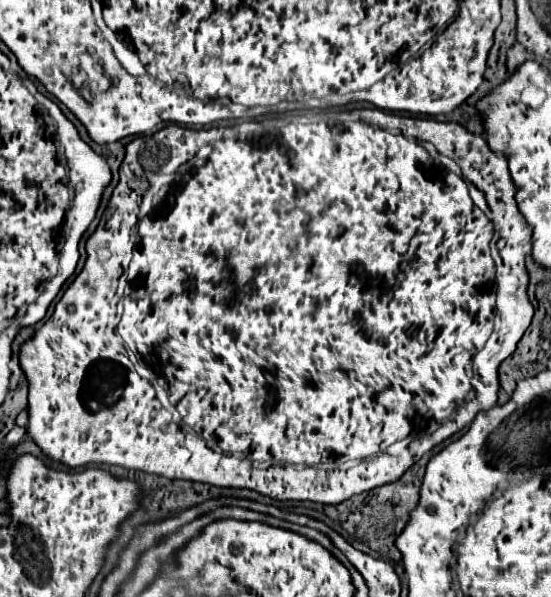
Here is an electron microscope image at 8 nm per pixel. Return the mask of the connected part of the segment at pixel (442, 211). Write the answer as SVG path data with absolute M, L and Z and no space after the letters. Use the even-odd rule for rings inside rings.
M377 107L374 108L362 108L354 109L352 111L344 110L333 110L326 112L323 115L323 111L317 113L306 112L305 110L296 110L290 113L283 113L277 118L265 119L265 121L249 121L249 123L241 123L241 125L235 125L235 127L219 127L219 129L209 129L209 131L191 131L191 129L185 129L185 127L179 127L179 125L169 125L161 131L157 131L155 135L149 135L149 137L137 137L133 139L129 145L125 147L125 158L123 162L131 162L129 167L134 172L135 178L128 179L126 175L121 172L118 185L113 191L110 199L111 205L114 210L109 210L109 207L105 211L99 222L99 227L95 229L95 233L87 239L87 261L85 261L85 267L83 271L77 275L77 279L69 285L69 289L65 291L65 295L61 297L61 301L57 303L55 307L55 313L53 317L35 333L35 337L31 341L27 341L23 347L21 347L21 353L19 353L19 361L21 361L21 369L25 371L27 375L27 381L29 381L29 427L27 427L27 435L43 449L43 453L51 459L57 459L69 467L83 467L83 465L89 465L89 463L105 463L105 465L119 465L119 467L127 467L127 469L139 469L139 471L145 471L145 473L155 473L155 475L161 475L161 477L167 477L167 479L187 479L187 481L199 481L199 483L209 483L209 485L217 485L217 487L237 487L237 489L253 489L265 497L271 497L271 499L277 499L277 501L313 501L313 503L323 503L323 505L337 505L353 495L359 495L359 493L365 493L365 491L371 491L375 487L381 487L385 483L393 483L397 481L415 461L419 461L427 451L431 451L435 445L439 445L441 441L449 439L451 435L455 435L457 431L461 431L467 423L471 423L475 419L475 415L479 411L487 411L489 407L495 407L497 405L497 397L499 397L499 365L505 357L509 357L513 351L515 351L515 345L519 343L519 339L523 337L525 329L529 327L531 323L531 317L533 317L533 307L527 299L527 285L529 285L529 275L527 275L527 269L525 269L525 257L527 253L531 253L531 231L529 227L525 227L525 219L523 215L519 213L517 209L517 203L515 203L515 185L511 179L507 158L499 153L493 153L489 149L489 145L485 143L485 139L481 135L473 135L469 133L467 129L463 129L459 123L439 123L439 121L433 121L431 118L422 118L416 116L399 117L399 114L394 112L390 113L383 111ZM419 141L429 141L431 145L435 145L435 149L441 153L441 155L449 155L453 161L455 161L461 169L462 176L467 180L469 191L467 191L467 185L465 181L451 173L449 169L445 169L439 161L435 161L429 151L419 145ZM157 163L175 163L181 165L181 169L177 173L171 173L167 175L165 183L159 187L159 191L153 195L153 201L151 201L151 211L139 221L139 227L137 223L139 220L139 207L144 194L149 191L152 187L151 179L154 175L153 169L159 167ZM133 230L137 230L137 241L135 241L135 247L133 247L133 259L129 263L129 269L127 269L127 275L123 273L123 261L127 259L126 249L132 249L131 237L133 237ZM491 253L493 253L493 259L497 263L497 311L499 311L499 317L495 321L495 327L493 327L493 319L495 319L495 263L491 259ZM119 289L121 290L123 305L125 305L125 311L123 311L123 319L117 326L117 303L120 302L120 297L117 295ZM95 305L105 305L101 307L101 315L93 313L91 315L83 309L95 309ZM126 349L133 349L137 351L136 357L133 358L134 368L129 363L129 355L127 355Z

